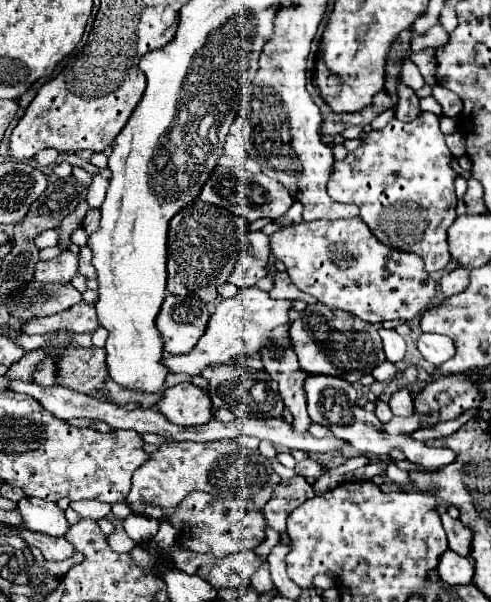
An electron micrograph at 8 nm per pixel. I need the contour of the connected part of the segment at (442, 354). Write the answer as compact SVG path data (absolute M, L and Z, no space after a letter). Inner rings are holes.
M419 334L417 348L419 348L421 356L429 364L435 364L435 366L439 366L455 356L455 344L451 344L451 340L447 340L447 336L439 336L439 334Z

